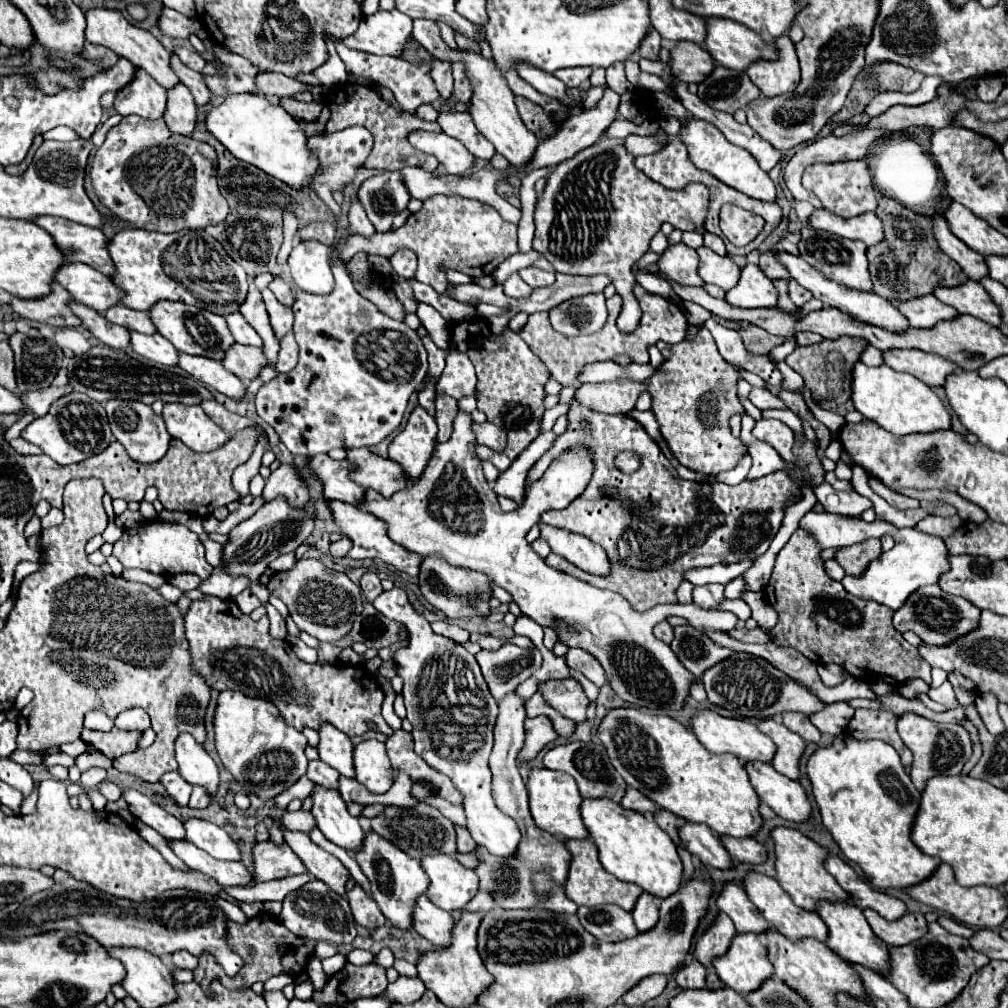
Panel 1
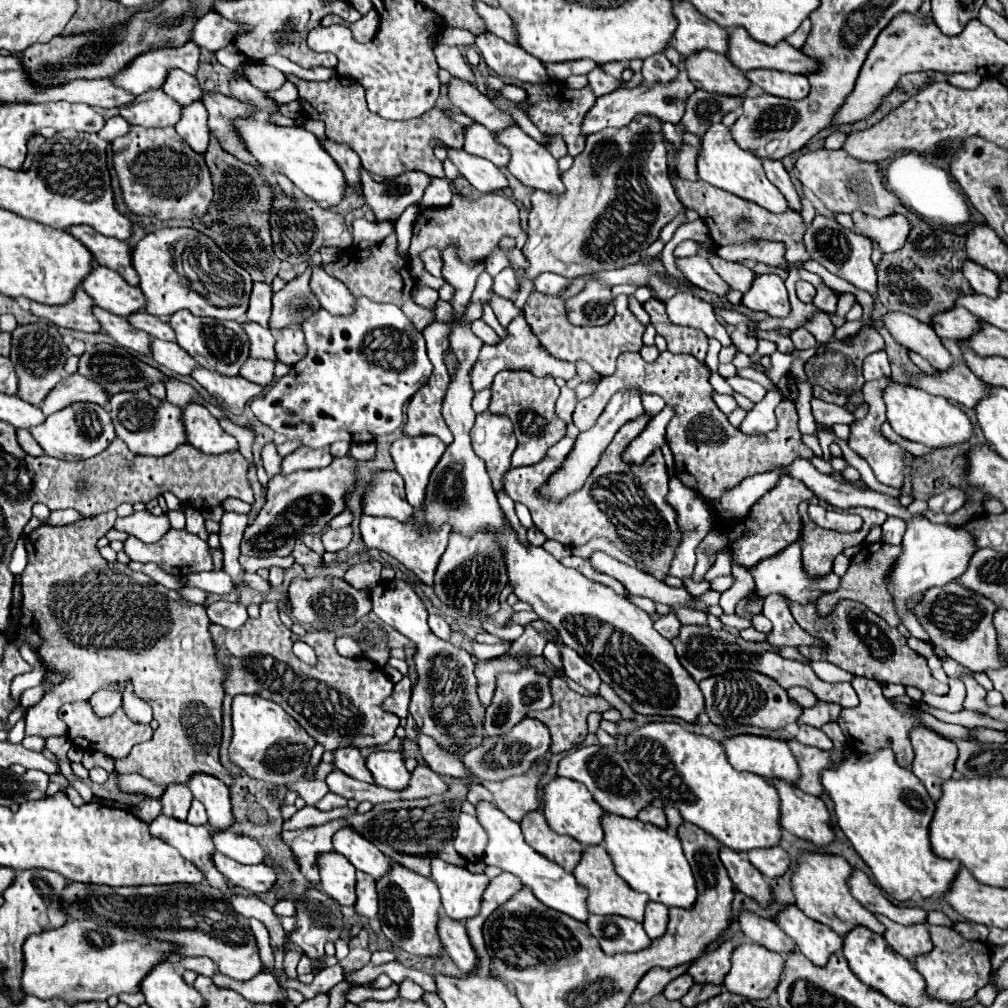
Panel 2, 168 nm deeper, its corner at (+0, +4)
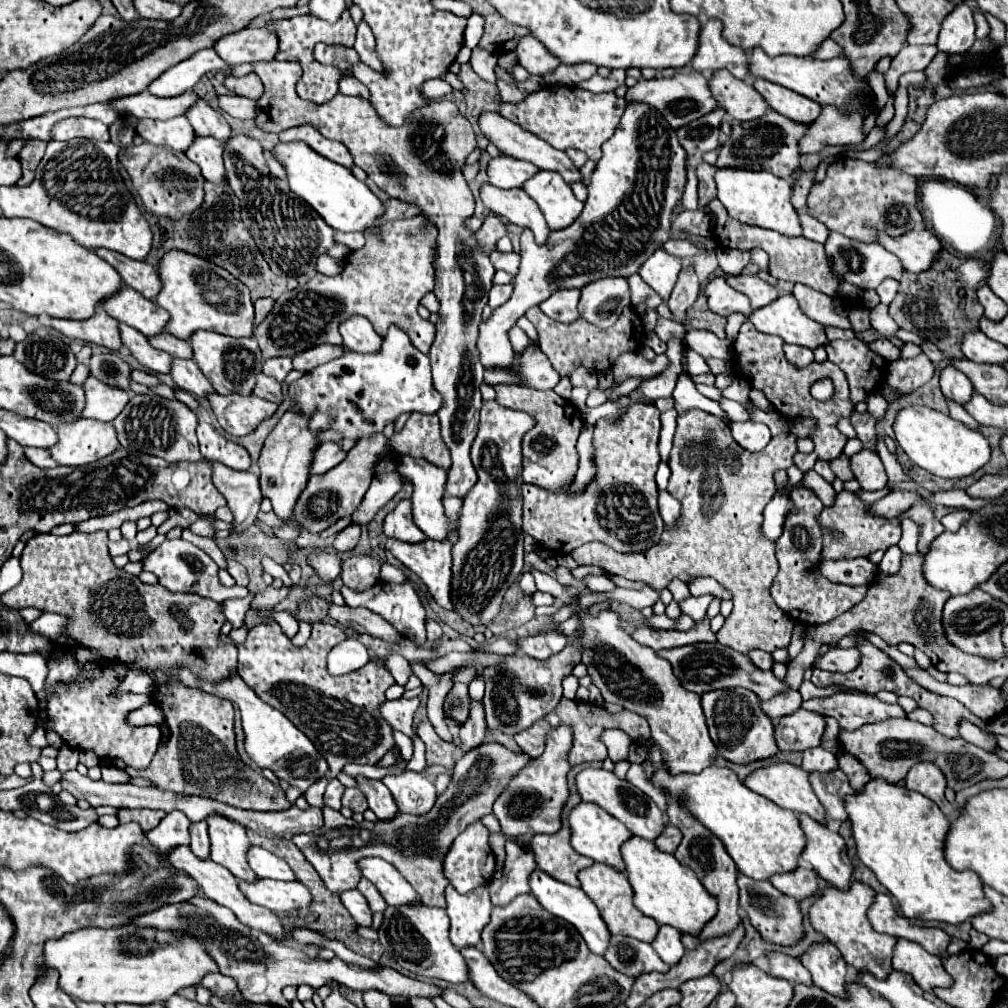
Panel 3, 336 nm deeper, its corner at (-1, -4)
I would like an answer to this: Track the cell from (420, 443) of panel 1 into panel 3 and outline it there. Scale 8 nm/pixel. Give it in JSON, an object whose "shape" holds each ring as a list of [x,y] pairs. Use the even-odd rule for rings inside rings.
{"shape":[[[402,458],[402,462],[398,462],[398,472],[402,476],[406,476],[406,480],[414,486],[412,508],[414,508],[414,522],[420,526],[420,530],[430,540],[440,540],[440,542],[450,540],[454,544],[456,538],[458,538],[458,524],[452,524],[446,518],[446,510],[444,510],[444,504],[442,504],[446,472],[436,470],[436,466],[430,466],[428,462],[422,462],[422,460],[416,460],[416,458]]]}

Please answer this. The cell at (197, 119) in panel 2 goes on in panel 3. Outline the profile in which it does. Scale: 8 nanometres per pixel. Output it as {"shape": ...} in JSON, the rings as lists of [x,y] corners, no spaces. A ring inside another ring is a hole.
{"shape":[[[198,138],[194,140],[194,146],[186,152],[186,156],[200,166],[202,176],[212,184],[224,184],[226,182],[226,170],[222,160],[222,144],[214,142],[214,138]]]}

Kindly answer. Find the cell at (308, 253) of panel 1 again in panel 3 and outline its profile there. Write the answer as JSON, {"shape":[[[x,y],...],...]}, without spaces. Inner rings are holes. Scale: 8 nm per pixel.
{"shape":[[[348,318],[340,326],[340,334],[344,338],[344,346],[362,354],[376,354],[382,348],[382,338],[374,332],[366,318]]]}

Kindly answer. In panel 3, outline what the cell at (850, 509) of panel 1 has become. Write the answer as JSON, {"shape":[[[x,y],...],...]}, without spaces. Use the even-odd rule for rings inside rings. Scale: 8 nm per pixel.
{"shape":[[[958,510],[958,512],[946,514],[946,516],[944,516],[940,522],[942,522],[942,526],[944,526],[946,530],[956,532],[956,530],[960,528],[960,524],[962,524],[966,518],[970,518],[970,510]]]}

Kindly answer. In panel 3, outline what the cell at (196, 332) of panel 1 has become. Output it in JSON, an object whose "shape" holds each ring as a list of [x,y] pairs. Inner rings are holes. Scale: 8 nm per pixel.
{"shape":[[[198,332],[190,340],[194,348],[194,360],[210,380],[212,388],[218,394],[242,394],[250,396],[256,384],[256,374],[262,372],[262,354],[254,338],[226,338],[214,332]]]}

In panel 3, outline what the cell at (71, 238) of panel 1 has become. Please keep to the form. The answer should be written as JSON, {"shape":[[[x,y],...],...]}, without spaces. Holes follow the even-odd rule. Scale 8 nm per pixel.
{"shape":[[[96,250],[96,254],[106,260],[122,276],[124,284],[142,292],[148,300],[154,300],[162,290],[162,280],[158,270],[148,262],[134,262],[124,254],[110,254],[110,250]]]}

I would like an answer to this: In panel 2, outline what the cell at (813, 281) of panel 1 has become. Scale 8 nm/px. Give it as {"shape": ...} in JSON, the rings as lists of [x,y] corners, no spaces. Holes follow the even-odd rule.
{"shape":[[[887,310],[881,316],[881,320],[901,346],[923,356],[933,368],[947,370],[953,364],[951,354],[945,350],[941,338],[935,334],[935,330],[929,324],[919,322],[909,314],[901,314],[893,310]]]}

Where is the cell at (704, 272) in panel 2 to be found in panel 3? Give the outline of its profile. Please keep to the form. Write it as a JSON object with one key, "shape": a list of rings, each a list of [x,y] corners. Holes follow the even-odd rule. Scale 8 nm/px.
{"shape":[[[714,278],[706,286],[706,298],[708,298],[708,306],[714,314],[720,314],[720,316],[730,316],[734,312],[740,312],[744,316],[752,314],[748,296],[730,288],[724,278]]]}

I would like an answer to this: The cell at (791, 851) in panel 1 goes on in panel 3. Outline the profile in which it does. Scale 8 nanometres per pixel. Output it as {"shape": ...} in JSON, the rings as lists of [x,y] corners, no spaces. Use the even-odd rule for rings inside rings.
{"shape":[[[856,880],[848,892],[828,886],[820,896],[816,896],[814,906],[810,908],[810,922],[842,952],[848,966],[854,966],[858,972],[870,972],[878,980],[886,980],[892,974],[892,956],[898,940],[894,936],[880,934],[870,926],[866,912],[874,902],[874,896],[876,892],[870,886]]]}

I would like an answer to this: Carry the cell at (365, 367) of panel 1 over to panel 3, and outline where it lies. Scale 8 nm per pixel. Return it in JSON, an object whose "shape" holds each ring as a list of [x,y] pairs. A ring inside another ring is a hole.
{"shape":[[[390,326],[378,354],[348,350],[342,358],[314,368],[290,384],[290,398],[312,416],[310,428],[338,430],[344,438],[356,440],[382,432],[386,422],[396,420],[404,410],[436,414],[442,408],[442,396],[432,386],[430,358],[416,350],[398,326]]]}

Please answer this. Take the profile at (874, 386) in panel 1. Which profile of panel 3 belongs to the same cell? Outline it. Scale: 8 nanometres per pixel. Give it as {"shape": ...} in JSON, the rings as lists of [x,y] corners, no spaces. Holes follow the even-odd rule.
{"shape":[[[910,406],[902,410],[894,422],[896,442],[908,454],[908,458],[926,472],[940,478],[966,478],[990,462],[990,444],[980,434],[962,422],[952,420],[942,412],[934,412],[926,406]]]}

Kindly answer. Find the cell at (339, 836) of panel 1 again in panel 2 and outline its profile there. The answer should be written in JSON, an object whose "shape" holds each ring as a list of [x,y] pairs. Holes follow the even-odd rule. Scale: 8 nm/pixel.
{"shape":[[[343,826],[333,836],[335,852],[343,854],[357,870],[371,874],[373,878],[381,878],[381,874],[389,872],[389,858],[381,854],[381,850],[363,838],[353,826]]]}

